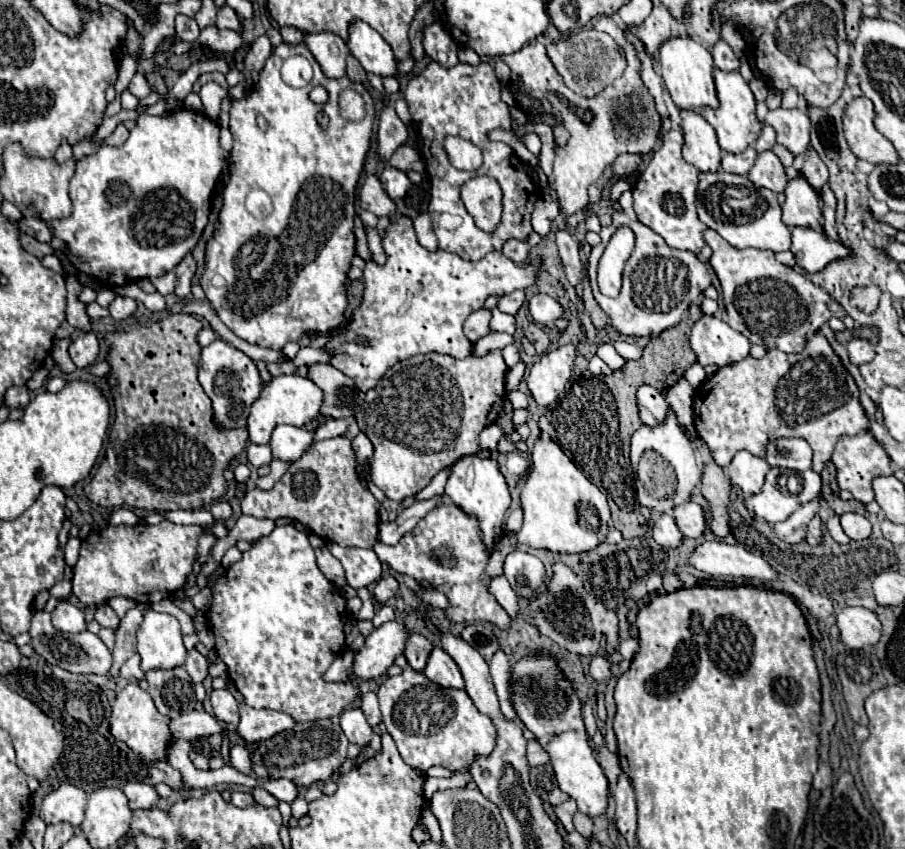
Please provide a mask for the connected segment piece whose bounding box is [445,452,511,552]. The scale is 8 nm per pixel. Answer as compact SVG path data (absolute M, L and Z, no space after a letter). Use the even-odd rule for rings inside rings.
M491 452L491 458L477 458L477 456L465 456L459 458L453 466L453 472L449 476L449 482L445 486L445 494L461 508L465 508L465 512L475 514L481 522L481 530L483 530L483 540L489 552L493 552L497 536L501 536L501 524L503 524L503 516L511 506L511 494L507 488L507 482L503 478L503 474L499 472L497 466L497 454Z

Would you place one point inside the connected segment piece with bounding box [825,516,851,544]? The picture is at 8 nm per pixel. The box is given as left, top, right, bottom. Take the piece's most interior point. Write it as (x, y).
(833, 526)

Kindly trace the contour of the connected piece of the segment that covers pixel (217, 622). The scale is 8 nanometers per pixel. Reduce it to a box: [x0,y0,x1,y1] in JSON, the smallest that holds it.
[207,524,359,722]

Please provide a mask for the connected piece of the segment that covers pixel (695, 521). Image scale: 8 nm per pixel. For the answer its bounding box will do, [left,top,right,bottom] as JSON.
[673,502,705,538]

